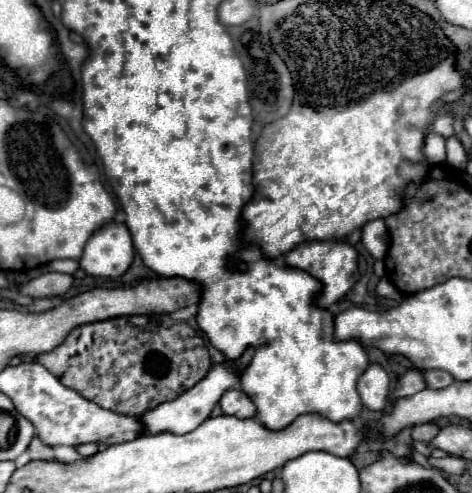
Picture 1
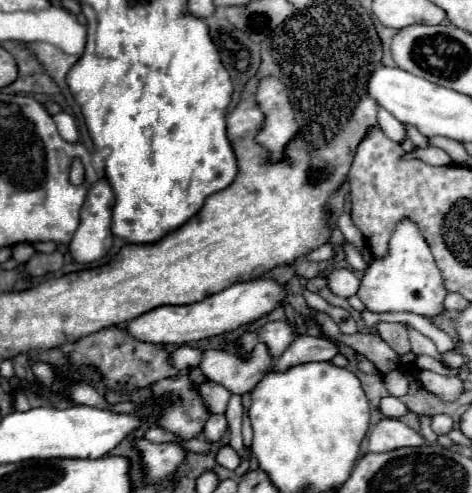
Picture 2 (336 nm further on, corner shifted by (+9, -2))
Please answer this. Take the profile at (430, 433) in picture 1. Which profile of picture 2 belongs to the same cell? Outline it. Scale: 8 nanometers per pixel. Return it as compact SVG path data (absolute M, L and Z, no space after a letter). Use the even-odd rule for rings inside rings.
M445 414L431 416L431 430L433 430L435 434L447 434L451 428L453 428L451 416L445 416Z

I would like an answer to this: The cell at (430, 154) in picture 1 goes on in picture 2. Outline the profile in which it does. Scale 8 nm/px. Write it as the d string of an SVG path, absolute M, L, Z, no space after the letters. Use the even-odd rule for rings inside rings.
M385 108L379 110L379 128L383 130L383 134L391 140L395 140L397 144L401 144L403 140L407 140L407 130L405 126L395 118L391 116L391 112L387 112Z

